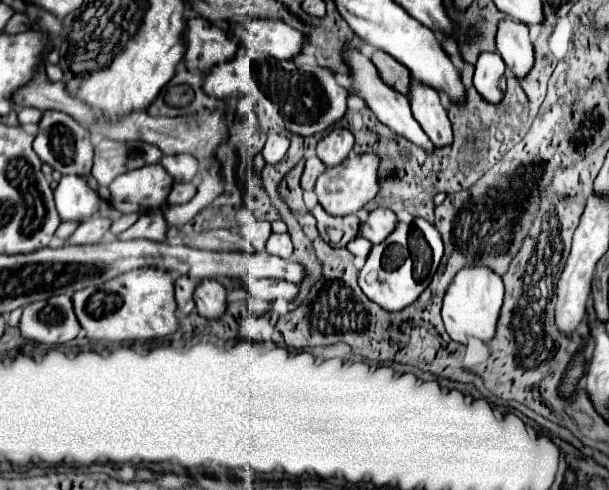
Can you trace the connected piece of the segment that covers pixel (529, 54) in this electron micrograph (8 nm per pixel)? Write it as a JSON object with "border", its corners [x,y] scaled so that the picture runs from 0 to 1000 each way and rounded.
{"border":[[[823,41],[816,65],[816,102],[846,159],[862,159],[862,151],[869,151],[875,139],[875,90],[869,82],[869,57],[862,49]]]}

